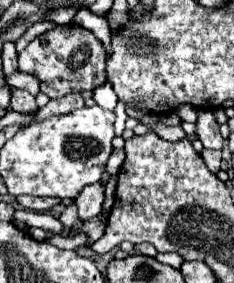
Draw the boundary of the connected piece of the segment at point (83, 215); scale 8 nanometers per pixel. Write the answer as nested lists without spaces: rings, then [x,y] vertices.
[[[102,182],[88,184],[88,186],[78,194],[78,198],[76,198],[76,206],[78,206],[80,220],[94,218],[96,214],[100,214],[102,202],[104,202],[104,184],[102,184]]]

